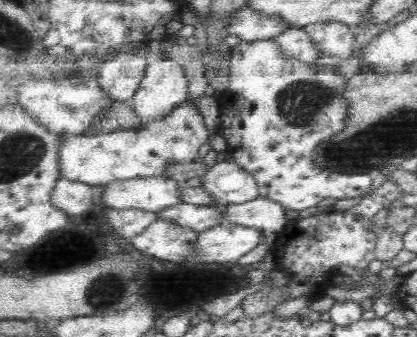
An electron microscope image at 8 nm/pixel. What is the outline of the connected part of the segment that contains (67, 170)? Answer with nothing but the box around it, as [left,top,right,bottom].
[60,103,209,188]

